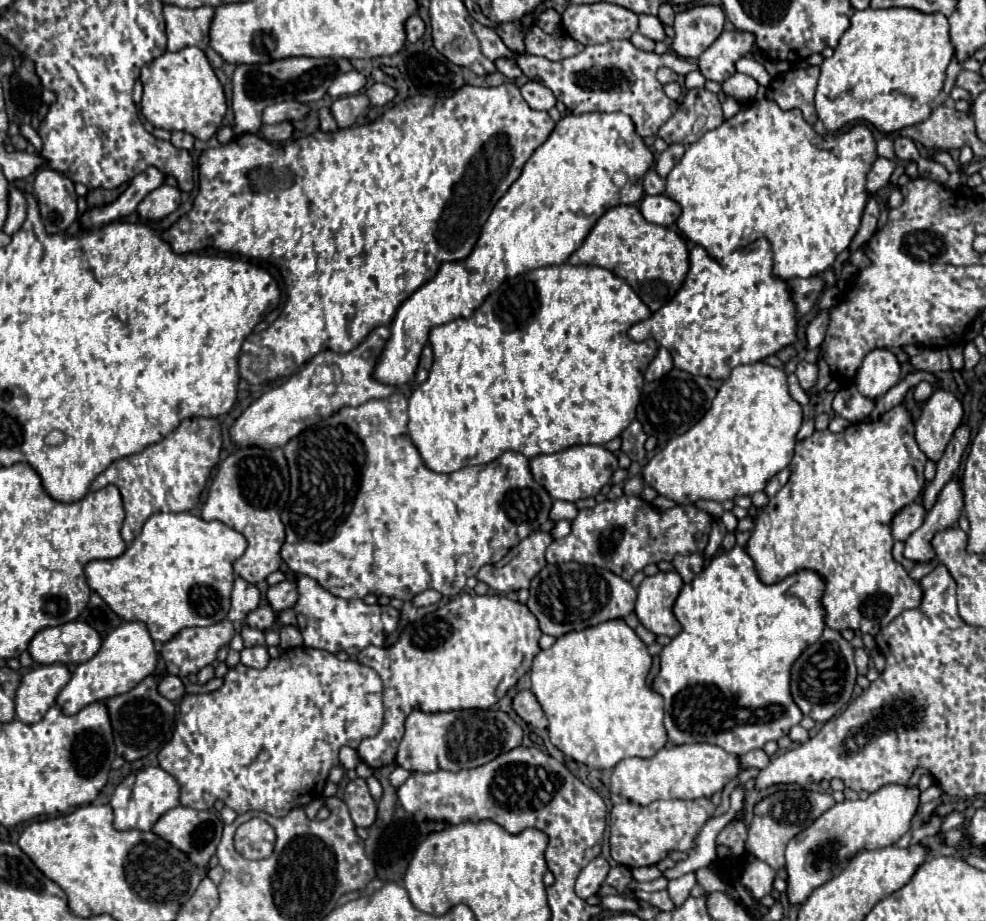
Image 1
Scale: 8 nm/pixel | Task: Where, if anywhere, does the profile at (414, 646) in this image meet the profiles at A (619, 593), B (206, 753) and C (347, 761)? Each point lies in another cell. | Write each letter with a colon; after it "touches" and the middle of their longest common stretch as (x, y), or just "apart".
A: touches (535, 617)
B: touches (381, 699)
C: touches (358, 754)

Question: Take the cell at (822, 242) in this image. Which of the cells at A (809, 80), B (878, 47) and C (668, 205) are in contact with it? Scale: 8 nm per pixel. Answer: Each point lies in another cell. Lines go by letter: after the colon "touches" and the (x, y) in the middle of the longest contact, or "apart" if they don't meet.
A: touches (788, 109)
B: touches (847, 126)
C: touches (677, 203)

